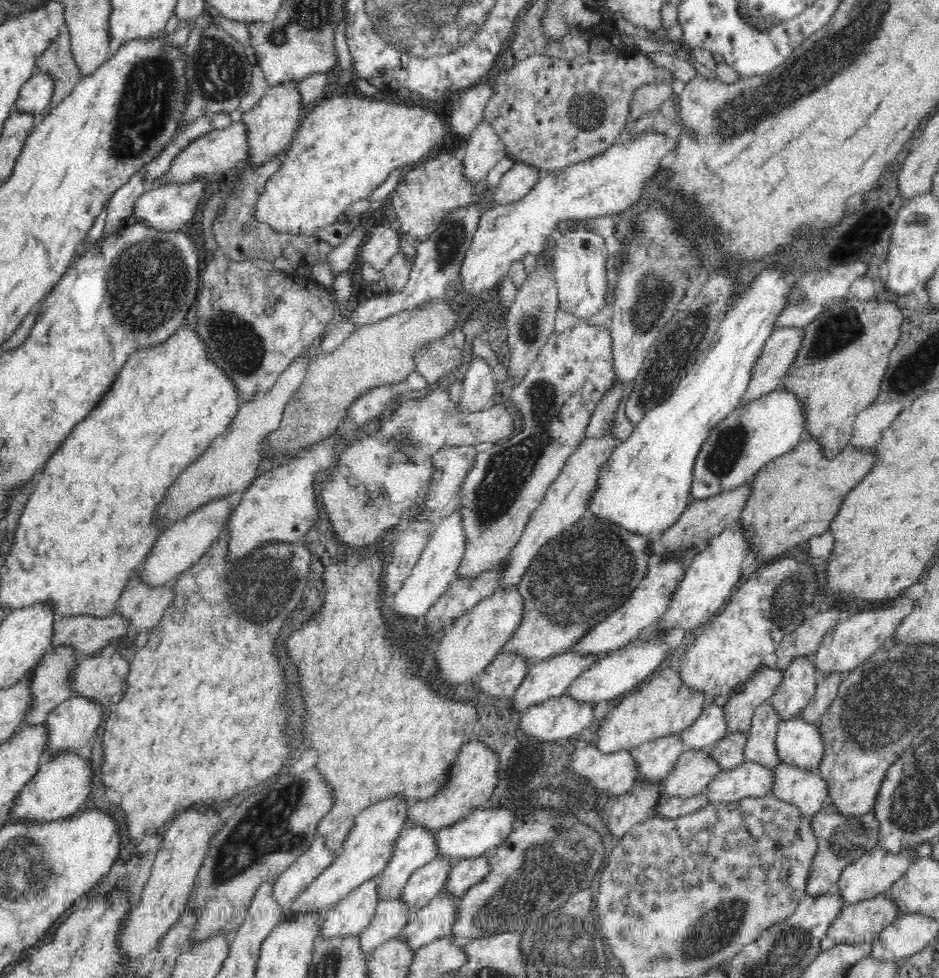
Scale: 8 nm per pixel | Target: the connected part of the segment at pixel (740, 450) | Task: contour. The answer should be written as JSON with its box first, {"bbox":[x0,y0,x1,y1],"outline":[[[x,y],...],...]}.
{"bbox":[692,390,803,500],"outline":[[[774,390],[756,402],[738,406],[712,430],[703,445],[693,472],[692,498],[706,500],[748,484],[765,464],[794,449],[803,435],[801,408],[790,392]]]}

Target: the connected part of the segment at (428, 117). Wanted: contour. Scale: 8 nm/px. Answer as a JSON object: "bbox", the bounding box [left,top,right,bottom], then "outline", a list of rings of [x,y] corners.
{"bbox":[254,94,447,234],"outline":[[[337,94],[320,100],[305,110],[287,148],[278,157],[279,167],[265,180],[257,194],[254,205],[254,220],[258,226],[269,227],[277,234],[309,233],[322,226],[342,220],[350,204],[368,199],[374,189],[400,168],[403,172],[420,162],[436,148],[442,147],[447,126],[444,119],[434,113],[430,106],[417,107],[395,104],[388,99],[366,98],[359,94],[348,98]]]}

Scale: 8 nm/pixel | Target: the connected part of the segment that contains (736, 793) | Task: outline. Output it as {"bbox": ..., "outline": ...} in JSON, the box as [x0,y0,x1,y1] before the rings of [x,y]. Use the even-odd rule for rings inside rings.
{"bbox":[705,761,771,803],"outline":[[[744,761],[734,768],[720,770],[705,786],[708,803],[736,803],[742,799],[762,798],[770,793],[771,769]]]}

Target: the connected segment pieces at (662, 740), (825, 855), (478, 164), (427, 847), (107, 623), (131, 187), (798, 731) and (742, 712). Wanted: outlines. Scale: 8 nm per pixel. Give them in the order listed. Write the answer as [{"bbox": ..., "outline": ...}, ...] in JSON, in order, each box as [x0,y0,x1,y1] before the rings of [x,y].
[{"bbox":[629,735,686,782],"outline":[[[677,735],[656,738],[632,747],[629,753],[634,763],[636,782],[661,782],[683,750],[686,748]]]},{"bbox":[805,803,878,897],"outline":[[[826,803],[809,821],[817,849],[809,866],[805,892],[808,897],[818,897],[833,890],[844,867],[877,846],[878,823],[870,812],[864,816],[840,816],[831,803]]]},{"bbox":[461,120,508,184],"outline":[[[483,120],[476,126],[474,132],[466,137],[461,161],[463,180],[481,184],[495,164],[508,156],[505,144],[496,131]]]},{"bbox":[374,824,437,901],"outline":[[[408,824],[391,846],[385,867],[374,876],[378,901],[399,899],[408,877],[437,856],[435,835],[417,824]]]},{"bbox":[46,613,127,662],"outline":[[[115,613],[100,620],[89,616],[58,618],[52,623],[49,650],[46,653],[69,648],[76,662],[93,658],[110,646],[110,643],[117,642],[126,629],[127,622]]]},{"bbox":[101,163,148,240],"outline":[[[142,163],[128,180],[112,193],[108,200],[106,224],[102,230],[101,240],[120,234],[120,230],[124,230],[124,226],[130,221],[134,201],[148,189],[144,182],[146,164]]]},{"bbox":[775,716,822,772],"outline":[[[800,716],[778,723],[775,734],[775,753],[780,763],[804,772],[816,771],[820,764],[822,749],[822,741],[816,725],[804,722]]]},{"bbox":[723,666,783,733],"outline":[[[762,666],[747,681],[739,684],[723,706],[724,720],[729,733],[748,732],[754,709],[774,696],[782,677],[783,673],[778,668]]]}]

